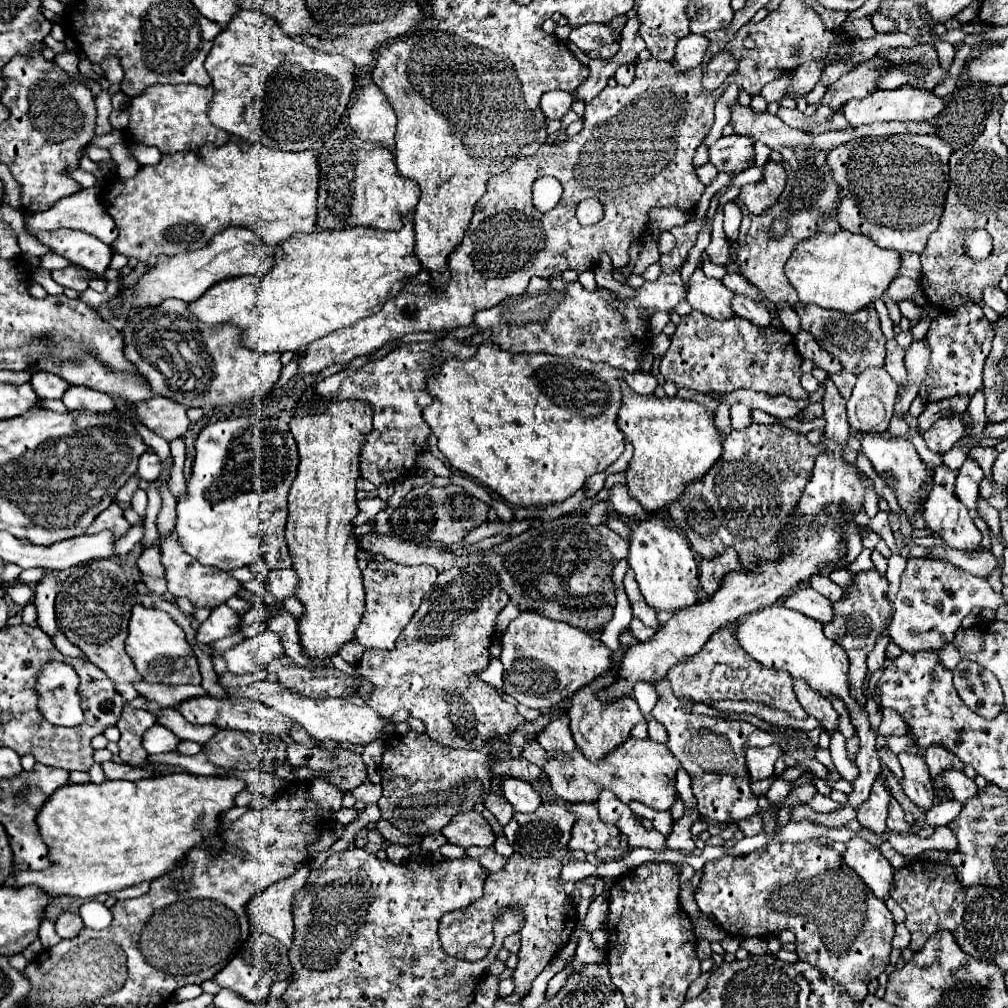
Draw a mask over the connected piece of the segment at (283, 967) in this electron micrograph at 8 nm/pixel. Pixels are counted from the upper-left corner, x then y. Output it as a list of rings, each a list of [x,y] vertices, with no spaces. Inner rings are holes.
[[[254,930],[248,942],[244,942],[240,954],[232,958],[228,966],[214,976],[214,982],[220,988],[228,988],[234,994],[246,998],[248,1002],[254,1002],[256,1006],[262,1006],[270,994],[270,986],[278,980],[286,980],[290,974],[292,974],[292,966],[288,960],[288,950],[284,950],[284,944],[276,942],[276,938],[260,930]]]

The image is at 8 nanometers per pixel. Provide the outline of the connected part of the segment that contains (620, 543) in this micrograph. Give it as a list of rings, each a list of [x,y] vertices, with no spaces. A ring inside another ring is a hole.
[[[604,524],[598,526],[598,532],[604,536],[606,546],[608,546],[608,550],[610,550],[612,556],[614,556],[614,564],[628,554],[628,542],[626,542],[624,538],[620,538],[618,534],[614,534],[608,526],[604,526]]]

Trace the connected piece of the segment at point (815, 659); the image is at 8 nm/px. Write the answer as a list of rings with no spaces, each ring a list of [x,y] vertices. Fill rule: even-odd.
[[[780,602],[764,608],[764,612],[754,612],[748,616],[748,620],[744,620],[742,624],[738,624],[736,630],[736,638],[740,642],[740,646],[756,660],[760,660],[766,668],[774,668],[774,670],[786,670],[790,672],[794,678],[802,678],[808,686],[812,686],[816,692],[820,692],[824,698],[838,698],[844,702],[846,712],[850,716],[852,726],[856,728],[856,736],[860,738],[860,750],[856,756],[856,766],[860,770],[858,778],[852,782],[852,792],[848,794],[846,804],[840,810],[834,812],[814,812],[808,806],[792,806],[790,814],[792,820],[810,820],[816,824],[824,824],[824,826],[832,826],[832,828],[844,828],[850,820],[856,818],[856,808],[868,800],[872,784],[880,772],[880,762],[876,758],[874,746],[876,746],[876,732],[870,728],[868,722],[868,714],[866,708],[860,706],[856,702],[856,698],[850,694],[850,682],[848,682],[848,656],[844,652],[844,648],[840,644],[836,644],[834,640],[826,638],[822,632],[822,624],[796,612],[790,610],[786,606],[782,606]]]

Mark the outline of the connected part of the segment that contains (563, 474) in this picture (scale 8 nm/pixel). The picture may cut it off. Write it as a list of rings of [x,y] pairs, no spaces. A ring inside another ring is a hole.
[[[484,344],[476,350],[476,354],[470,360],[464,360],[464,362],[456,360],[456,358],[444,360],[440,370],[436,372],[436,376],[428,378],[428,392],[432,394],[434,402],[424,410],[426,412],[424,420],[430,426],[432,434],[438,438],[438,448],[450,460],[452,468],[476,478],[478,482],[482,482],[488,488],[492,488],[498,496],[502,496],[512,506],[526,506],[526,508],[546,506],[546,504],[564,502],[566,498],[570,498],[574,492],[578,492],[582,488],[582,484],[592,474],[604,472],[624,452],[624,434],[620,432],[620,428],[616,424],[616,416],[618,416],[618,410],[622,404],[622,392],[620,392],[620,384],[618,384],[620,380],[626,380],[628,386],[638,394],[652,394],[658,386],[658,382],[652,374],[640,374],[640,372],[628,374],[628,372],[616,370],[608,364],[594,364],[586,358],[560,358],[560,356],[552,356],[552,354],[508,354],[508,352],[500,350],[500,346],[496,346],[496,344]]]

